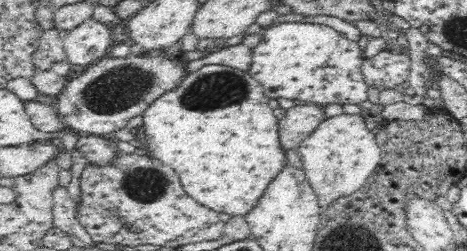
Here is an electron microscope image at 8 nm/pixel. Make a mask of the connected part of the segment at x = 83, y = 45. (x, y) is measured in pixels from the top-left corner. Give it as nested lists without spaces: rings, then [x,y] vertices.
[[[93,18],[87,19],[62,33],[68,62],[71,65],[89,65],[103,58],[108,47],[115,42],[109,25]]]

